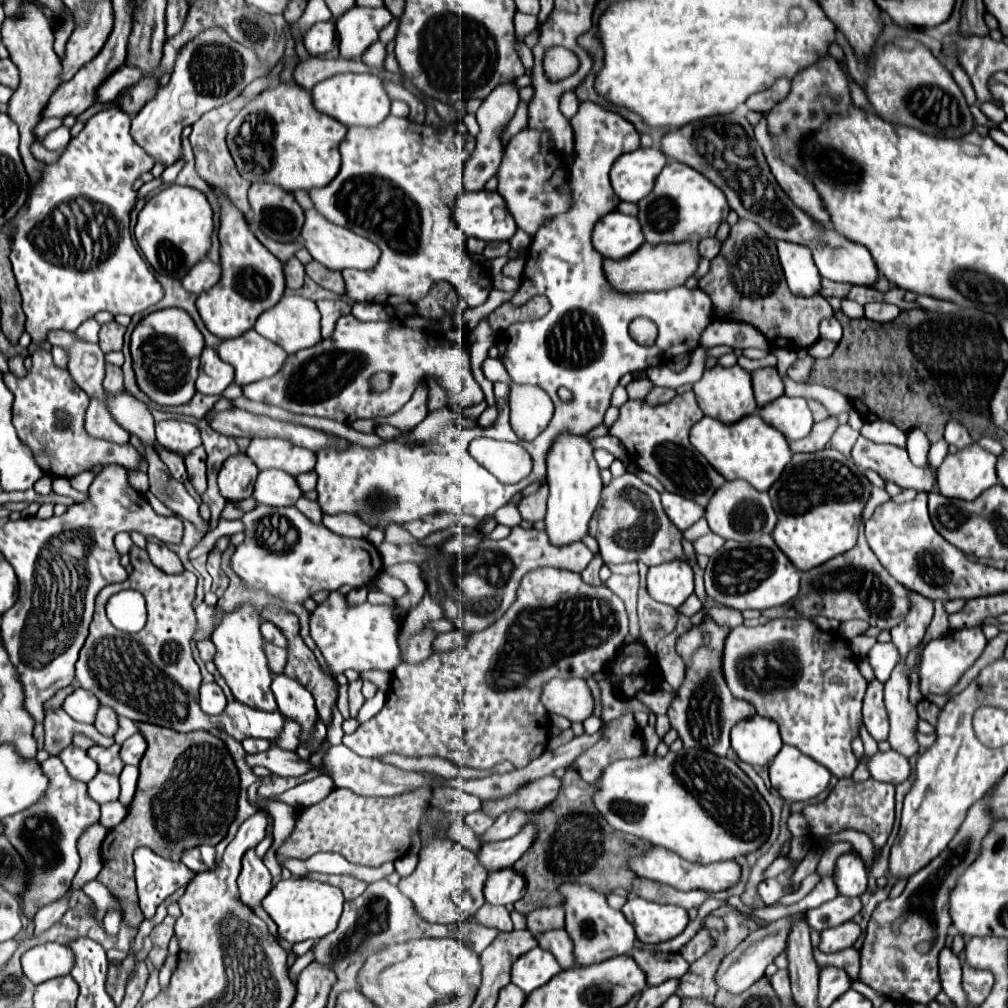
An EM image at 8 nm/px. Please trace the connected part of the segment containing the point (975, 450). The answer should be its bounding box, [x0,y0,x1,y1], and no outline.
[938,444,996,500]

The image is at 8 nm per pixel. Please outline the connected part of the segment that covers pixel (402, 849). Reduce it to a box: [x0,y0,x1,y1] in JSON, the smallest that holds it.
[278,788,430,866]

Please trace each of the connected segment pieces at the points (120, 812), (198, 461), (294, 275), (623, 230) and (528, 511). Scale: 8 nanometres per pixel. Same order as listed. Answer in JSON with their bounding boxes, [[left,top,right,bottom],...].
[[100,800,128,830],[184,446,206,494],[284,258,304,288],[592,212,644,260],[518,486,548,522]]

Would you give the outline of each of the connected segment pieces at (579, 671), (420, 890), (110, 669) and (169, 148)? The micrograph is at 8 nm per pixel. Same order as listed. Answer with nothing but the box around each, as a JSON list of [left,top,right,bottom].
[[342,568,628,770],[398,836,486,924],[76,548,286,740],[132,26,270,166]]

